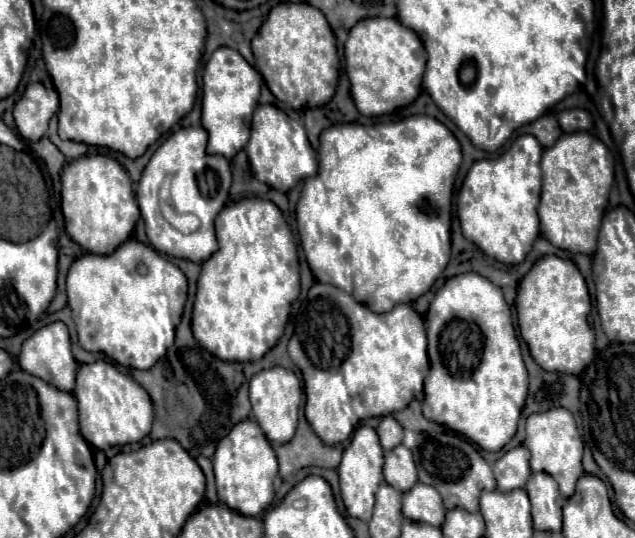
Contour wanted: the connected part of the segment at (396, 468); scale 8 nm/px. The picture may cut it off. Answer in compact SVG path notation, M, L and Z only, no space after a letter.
M401 444L391 452L385 452L383 474L385 474L385 482L399 492L407 492L407 488L413 488L413 484L417 482L417 472L415 472L415 460L411 450Z

